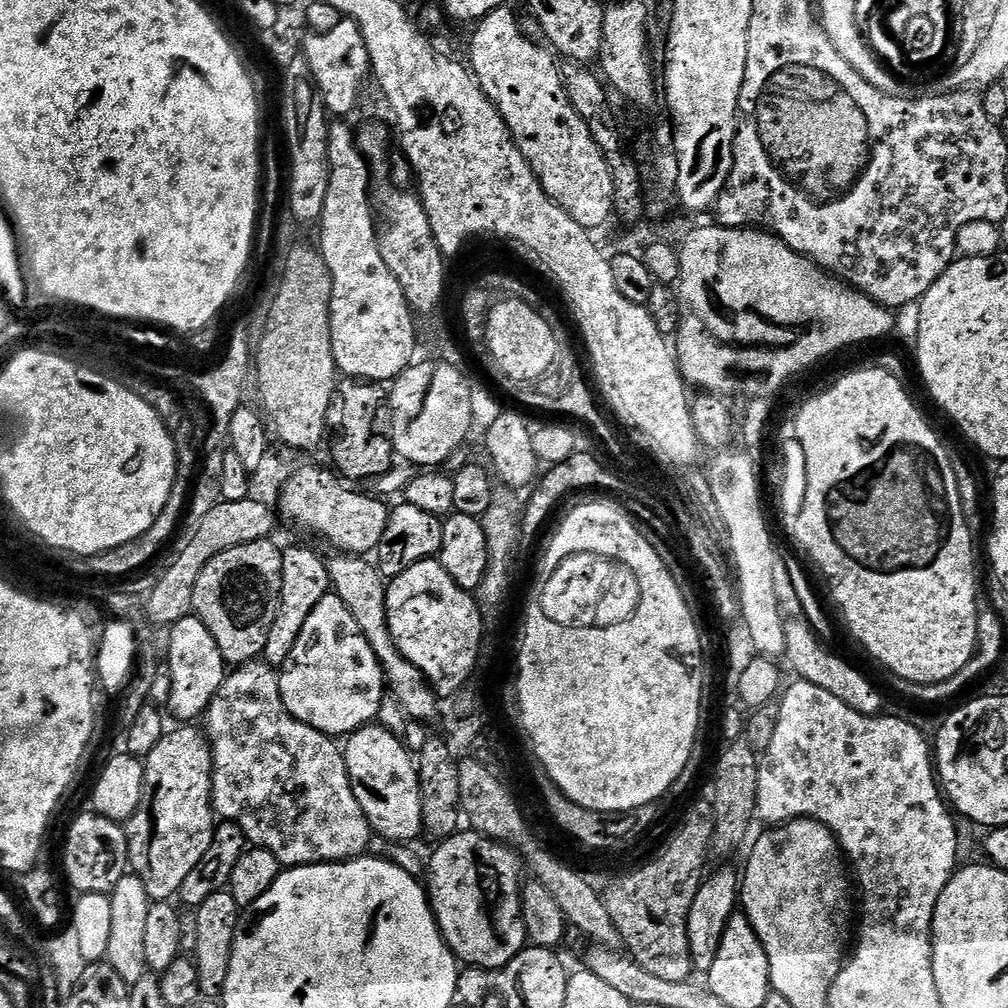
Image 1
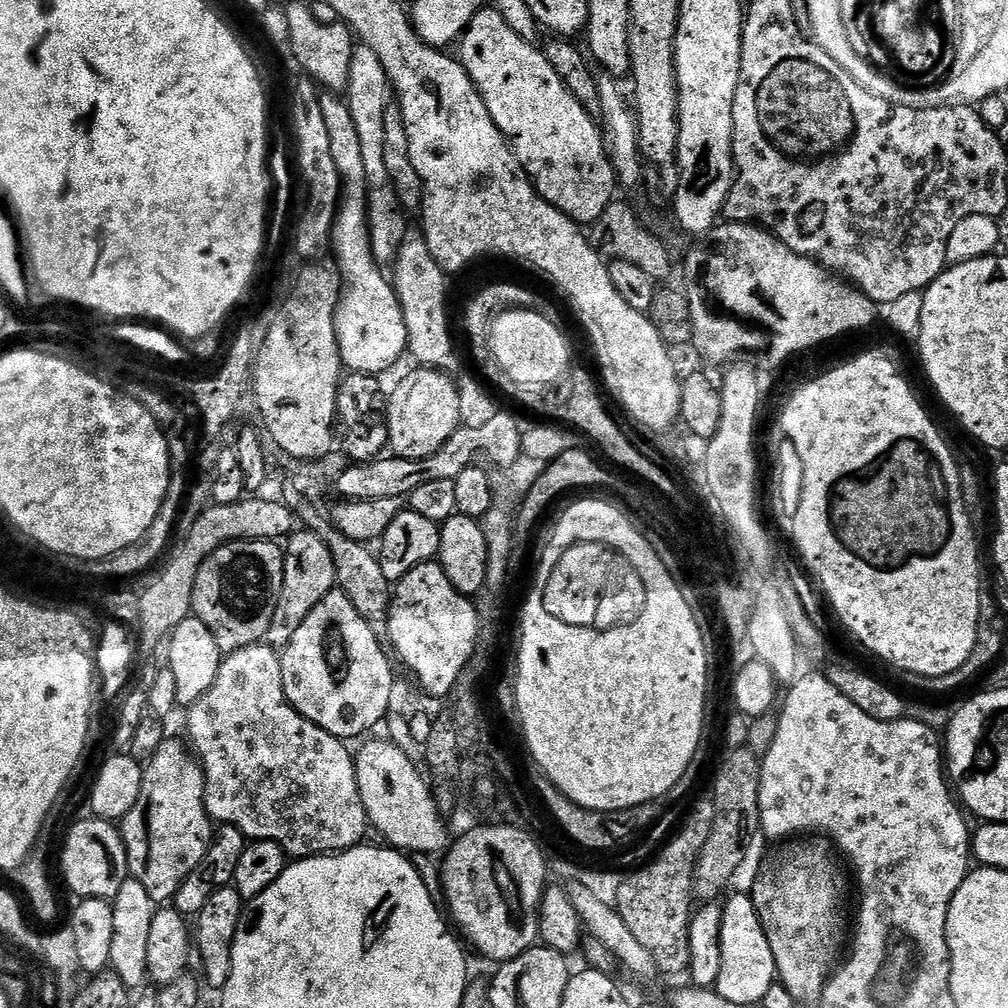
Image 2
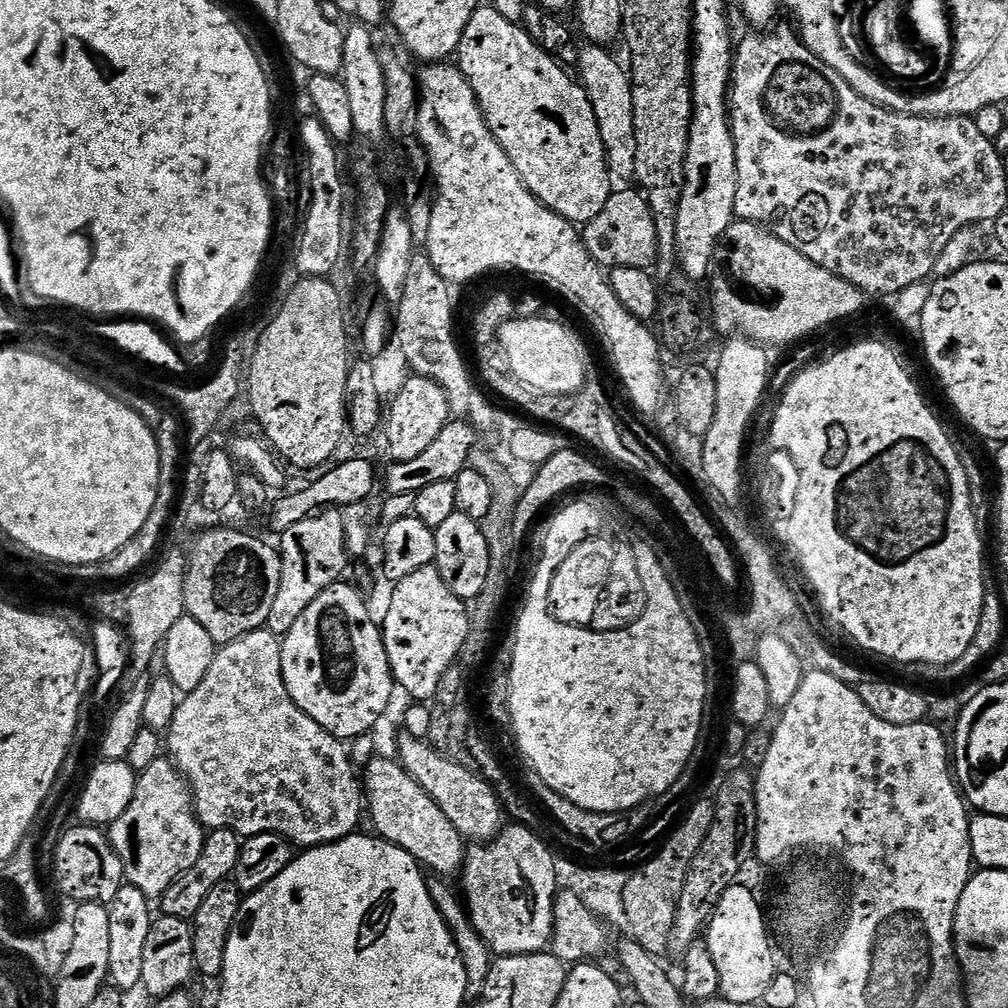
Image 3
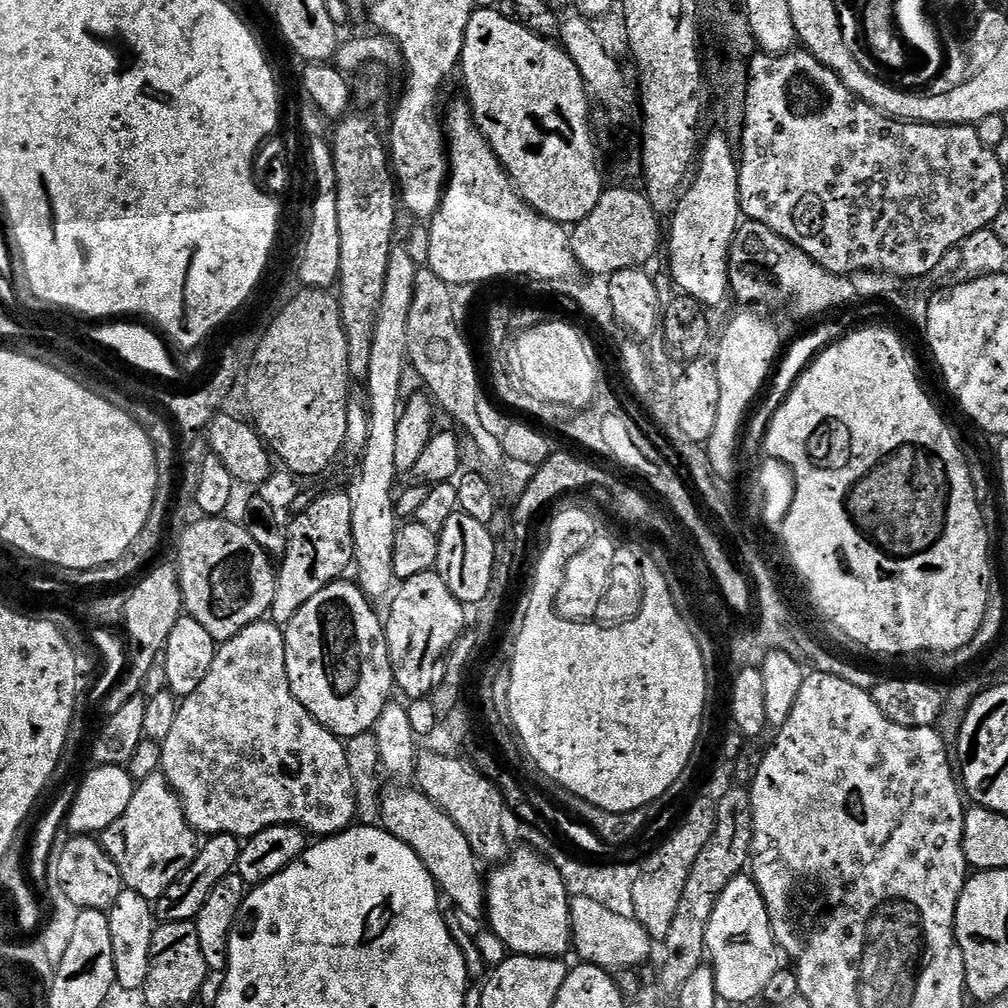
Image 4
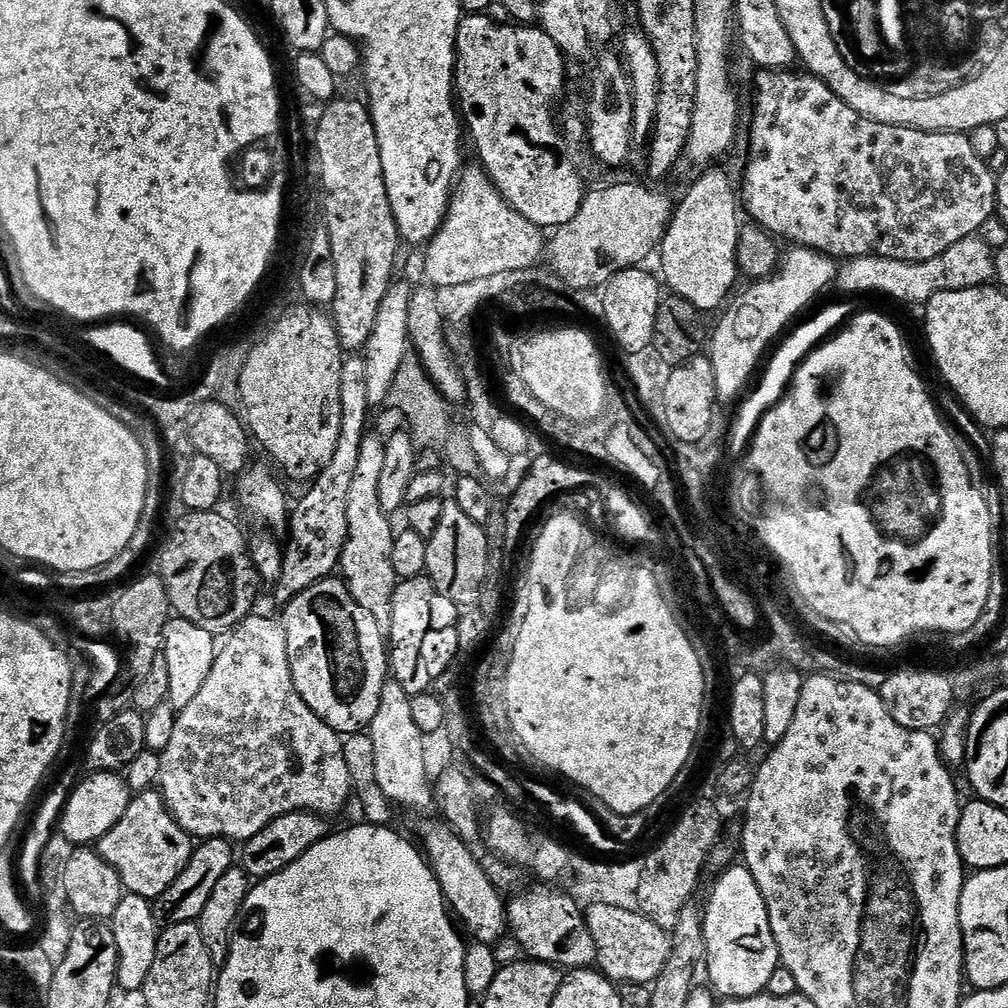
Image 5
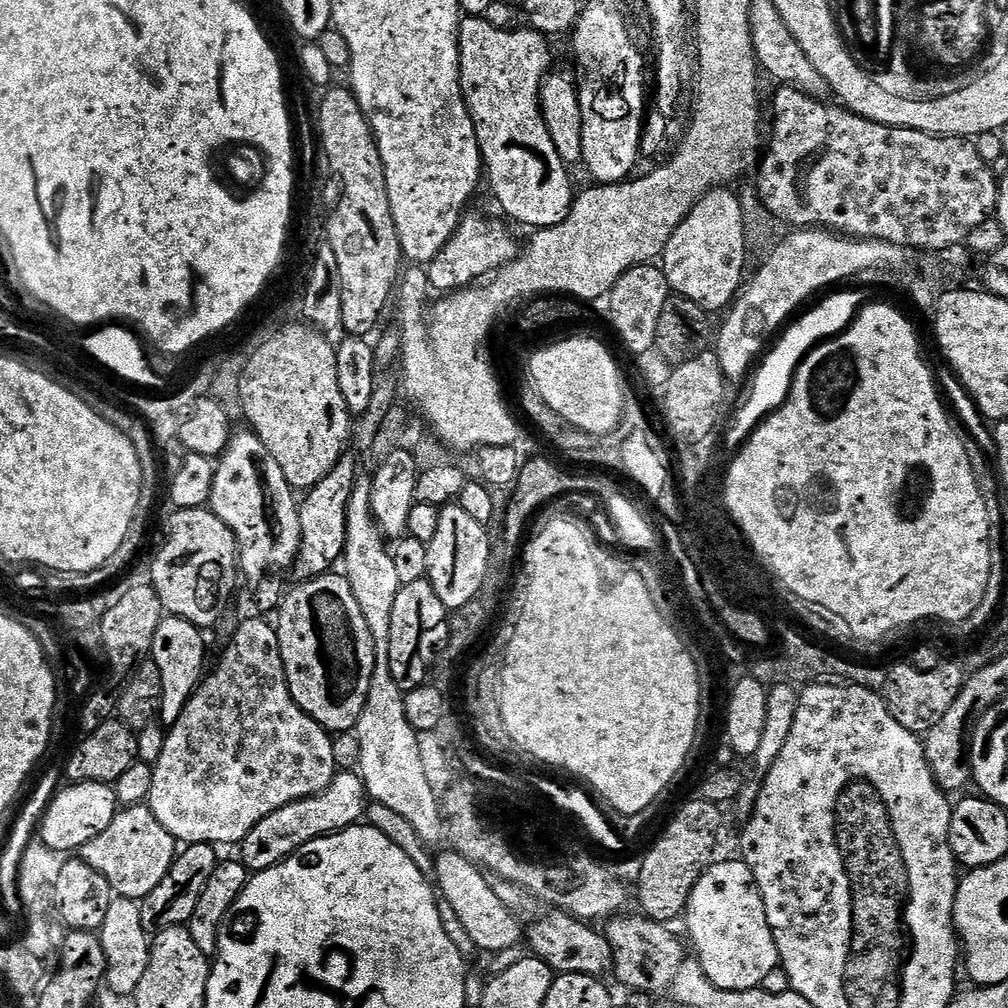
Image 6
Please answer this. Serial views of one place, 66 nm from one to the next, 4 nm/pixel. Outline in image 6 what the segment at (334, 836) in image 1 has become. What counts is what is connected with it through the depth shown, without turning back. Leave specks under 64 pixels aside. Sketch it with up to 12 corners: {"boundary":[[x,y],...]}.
{"boundary":[[246,621],[167,729],[146,801],[239,845],[338,771],[282,637]]}

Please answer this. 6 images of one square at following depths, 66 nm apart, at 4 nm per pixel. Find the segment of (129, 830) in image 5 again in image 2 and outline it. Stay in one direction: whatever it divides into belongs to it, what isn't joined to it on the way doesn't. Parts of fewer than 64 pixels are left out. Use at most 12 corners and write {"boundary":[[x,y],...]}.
{"boundary":[[166,738],[143,765],[148,807],[142,879],[167,905],[206,857],[214,821],[204,770]]}

